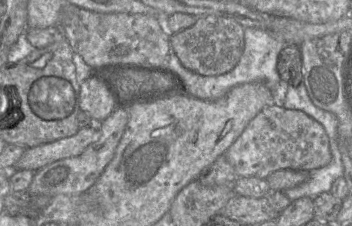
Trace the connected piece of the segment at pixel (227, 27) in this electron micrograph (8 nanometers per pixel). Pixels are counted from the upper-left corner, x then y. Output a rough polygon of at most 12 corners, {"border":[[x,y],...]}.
{"border":[[201,16],[171,35],[186,69],[204,76],[232,70],[244,27]]}

